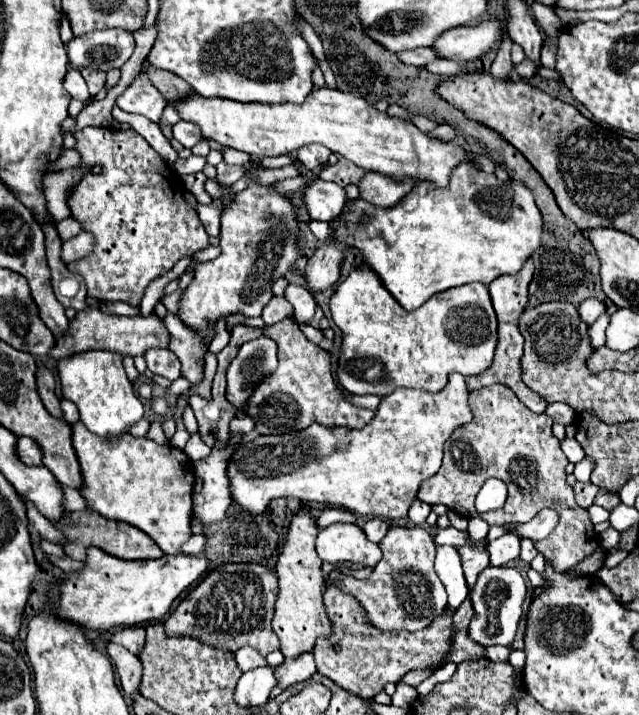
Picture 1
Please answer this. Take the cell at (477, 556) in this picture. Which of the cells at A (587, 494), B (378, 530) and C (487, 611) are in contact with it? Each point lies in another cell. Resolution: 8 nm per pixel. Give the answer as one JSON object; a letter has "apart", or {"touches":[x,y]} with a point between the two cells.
{"A":"apart","B":"apart","C":{"touches":[477,576]}}

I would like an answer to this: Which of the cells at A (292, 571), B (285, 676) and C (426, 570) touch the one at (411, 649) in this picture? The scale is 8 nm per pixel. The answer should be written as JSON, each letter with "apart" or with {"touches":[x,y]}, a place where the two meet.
{"A":{"touches":[327,619]},"B":{"touches":[314,661]},"C":{"touches":[370,623]}}

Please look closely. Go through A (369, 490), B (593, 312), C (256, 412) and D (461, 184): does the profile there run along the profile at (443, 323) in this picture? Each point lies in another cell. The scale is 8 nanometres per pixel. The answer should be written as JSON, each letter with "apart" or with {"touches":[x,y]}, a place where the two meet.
{"A":{"touches":[427,390]},"B":"apart","C":{"touches":[339,386]},"D":{"touches":[426,301]}}

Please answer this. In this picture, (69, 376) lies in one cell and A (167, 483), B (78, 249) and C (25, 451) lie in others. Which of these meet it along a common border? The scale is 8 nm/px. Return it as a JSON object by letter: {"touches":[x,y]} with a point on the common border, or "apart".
{"A":{"touches":[98,435]},"B":"apart","C":"apart"}

